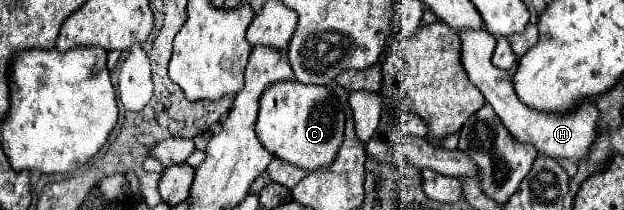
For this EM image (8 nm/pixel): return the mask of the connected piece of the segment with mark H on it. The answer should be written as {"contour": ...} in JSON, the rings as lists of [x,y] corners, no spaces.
{"contour":[[[479,28],[479,30],[459,30],[457,34],[459,34],[459,42],[461,42],[463,68],[469,76],[469,80],[483,92],[485,100],[493,106],[493,110],[501,118],[503,126],[513,134],[515,140],[533,144],[541,154],[551,156],[555,160],[561,160],[561,158],[583,160],[587,156],[595,136],[599,134],[599,130],[597,130],[599,112],[597,112],[593,102],[585,100],[583,104],[575,106],[567,114],[535,110],[535,108],[531,108],[519,100],[509,72],[503,72],[503,70],[493,66],[491,52],[495,46],[495,36],[491,32],[487,32],[485,28]]]}

